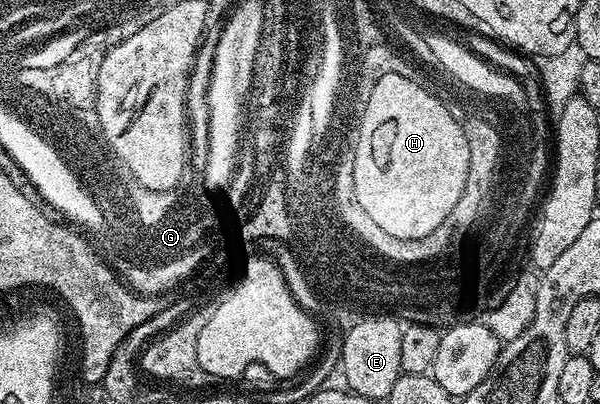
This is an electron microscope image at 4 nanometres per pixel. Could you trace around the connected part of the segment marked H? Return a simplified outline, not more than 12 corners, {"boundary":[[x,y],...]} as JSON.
{"boundary":[[397,73],[352,150],[359,206],[422,239],[456,208],[467,138]]}

